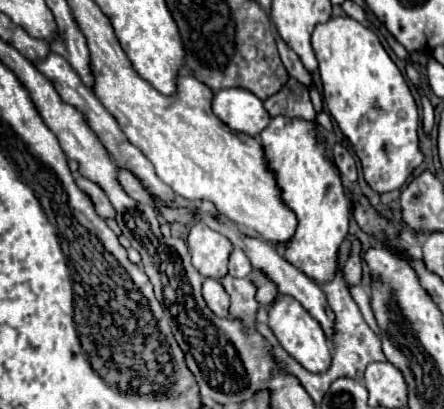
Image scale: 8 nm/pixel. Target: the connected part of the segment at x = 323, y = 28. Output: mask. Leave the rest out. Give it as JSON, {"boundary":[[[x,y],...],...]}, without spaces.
{"boundary":[[[348,16],[318,24],[312,34],[312,48],[318,58],[324,104],[352,142],[366,182],[380,194],[402,188],[414,168],[424,162],[418,138],[418,106],[402,72],[390,60],[378,36]]]}

